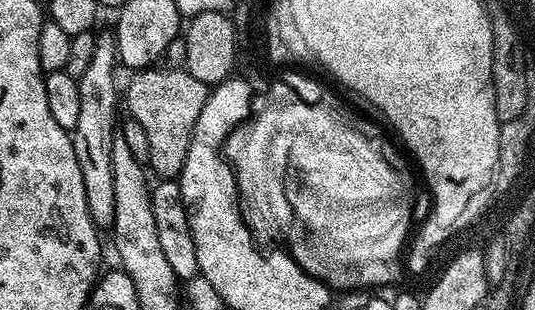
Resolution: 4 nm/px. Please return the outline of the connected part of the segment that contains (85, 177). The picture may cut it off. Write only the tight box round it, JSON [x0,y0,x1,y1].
[70,31,118,229]

